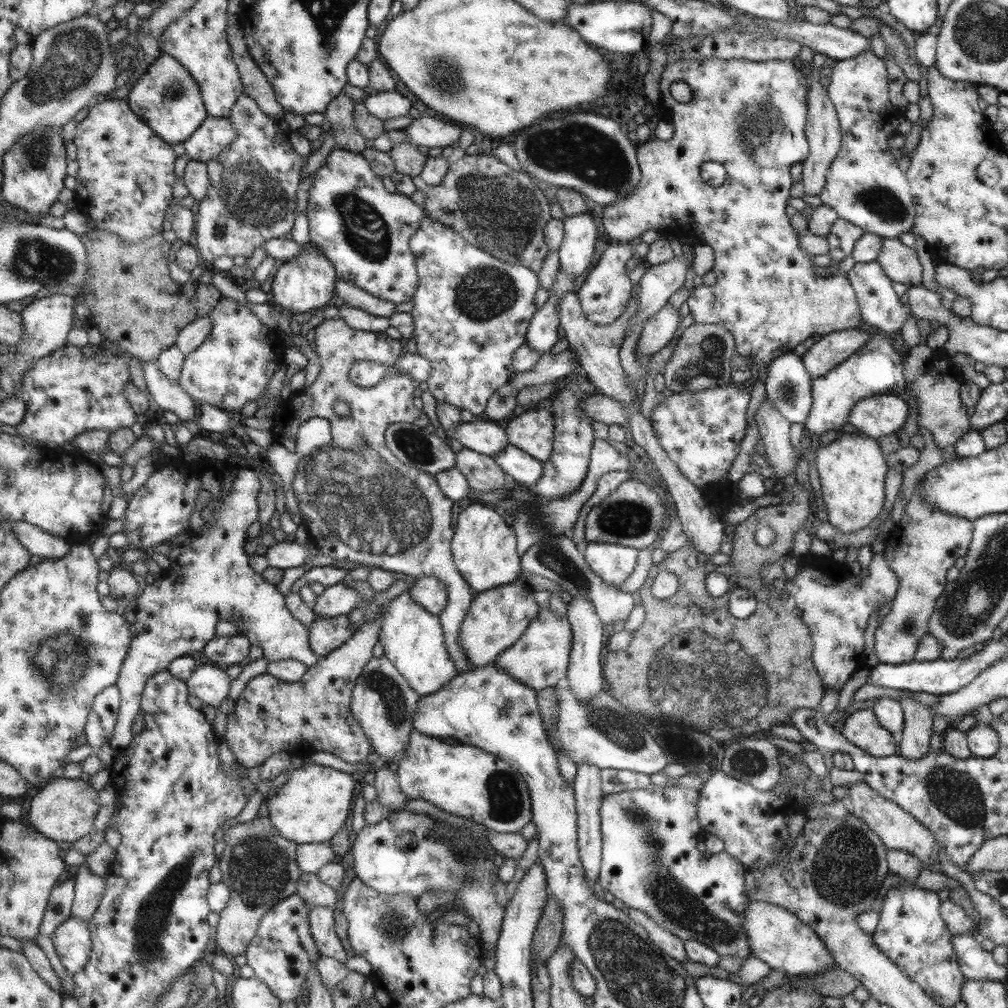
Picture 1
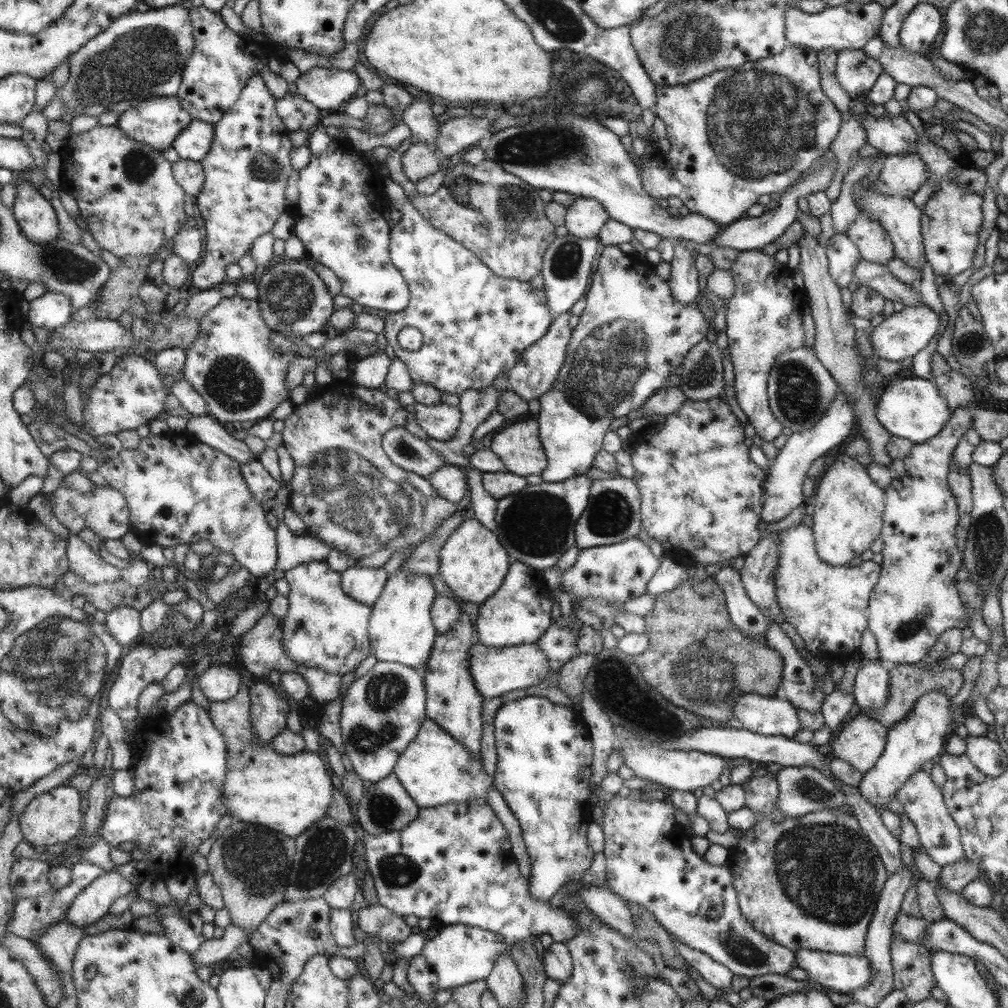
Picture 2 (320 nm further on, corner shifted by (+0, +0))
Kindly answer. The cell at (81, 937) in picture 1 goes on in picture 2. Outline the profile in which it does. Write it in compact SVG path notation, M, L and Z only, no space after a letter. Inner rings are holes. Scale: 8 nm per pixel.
M119 872L104 873L77 896L69 908L66 920L84 929L92 926L105 914L110 914L111 906L117 898L131 894L134 888L134 884Z

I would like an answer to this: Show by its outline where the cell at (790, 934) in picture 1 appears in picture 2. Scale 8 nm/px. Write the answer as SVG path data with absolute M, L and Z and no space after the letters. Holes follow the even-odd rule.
M800 948L796 950L795 960L809 979L835 992L850 994L871 979L870 961L865 955L838 955Z

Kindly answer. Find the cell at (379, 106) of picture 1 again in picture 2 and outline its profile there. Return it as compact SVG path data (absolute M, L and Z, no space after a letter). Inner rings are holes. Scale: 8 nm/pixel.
M416 97L414 102L401 112L401 120L409 128L410 135L415 135L421 143L434 143L439 137L441 124L435 124L431 106L421 98Z

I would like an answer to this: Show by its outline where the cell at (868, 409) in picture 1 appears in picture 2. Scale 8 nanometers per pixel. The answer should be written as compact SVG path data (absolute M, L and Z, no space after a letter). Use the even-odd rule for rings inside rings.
M921 378L894 380L878 392L877 419L890 436L905 438L914 444L933 439L950 420L951 410L931 381Z

